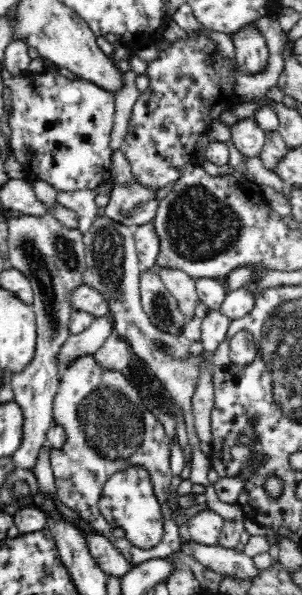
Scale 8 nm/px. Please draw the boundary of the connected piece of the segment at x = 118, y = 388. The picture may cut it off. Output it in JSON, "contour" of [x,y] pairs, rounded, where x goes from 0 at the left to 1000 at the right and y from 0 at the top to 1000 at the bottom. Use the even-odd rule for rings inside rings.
{"contour":[[[308,597],[258,600],[219,613],[195,640],[175,676],[175,709],[209,716],[222,739],[205,753],[175,755],[166,761],[189,837],[212,850],[255,857],[258,871],[348,901],[437,951],[510,938],[550,939],[596,926],[589,882],[570,869],[556,830],[573,802],[563,792],[566,739],[550,733],[536,709],[477,681],[464,662],[430,647],[404,624],[344,620]],[[444,780],[490,790],[543,879],[540,906],[490,924],[450,919],[417,904],[377,903],[377,886],[328,855],[344,812],[381,793],[417,790]]]}

